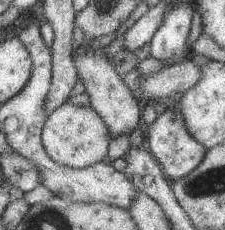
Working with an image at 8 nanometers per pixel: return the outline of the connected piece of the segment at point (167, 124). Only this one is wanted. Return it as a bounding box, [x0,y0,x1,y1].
[144,104,207,180]

